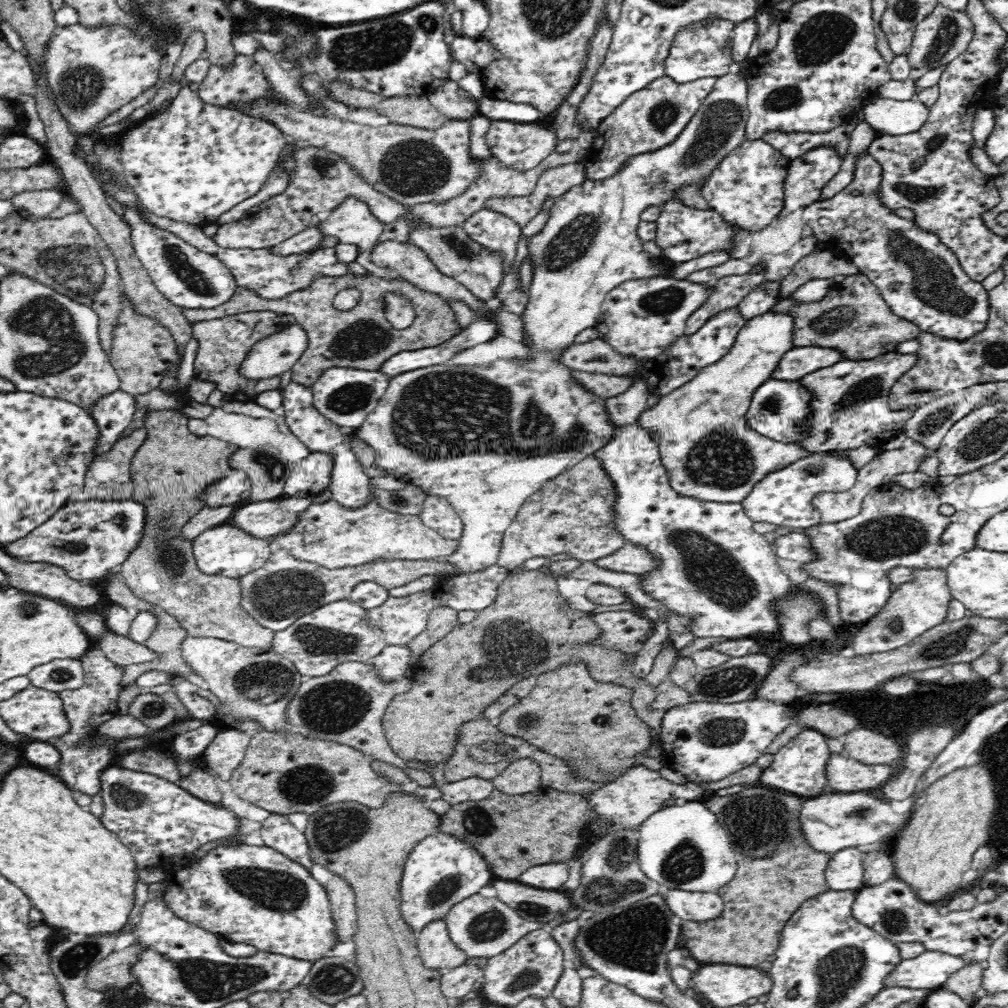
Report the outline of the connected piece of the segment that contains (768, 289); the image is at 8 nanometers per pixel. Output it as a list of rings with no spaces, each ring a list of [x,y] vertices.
[[[762,281],[737,304],[745,320],[768,312],[776,302],[782,299],[779,294],[780,281]]]

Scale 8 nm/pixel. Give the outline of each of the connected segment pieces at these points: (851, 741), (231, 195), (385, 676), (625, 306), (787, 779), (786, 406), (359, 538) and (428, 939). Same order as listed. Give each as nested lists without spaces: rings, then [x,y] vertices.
[[[858,727],[842,736],[844,755],[866,765],[894,765],[902,758],[900,744],[873,730]]]
[[[183,86],[180,88],[176,98],[171,100],[168,110],[164,110],[164,112],[145,119],[134,128],[129,128],[121,133],[121,140],[118,147],[120,164],[124,167],[124,177],[126,178],[127,185],[137,195],[140,204],[144,205],[144,208],[156,216],[165,217],[175,222],[180,221],[191,225],[210,225],[211,223],[216,223],[216,218],[222,216],[224,212],[228,212],[232,206],[236,206],[236,203],[254,196],[254,194],[265,186],[272,170],[276,168],[276,164],[280,160],[280,154],[282,154],[282,148],[284,148],[284,144],[288,140],[289,138],[270,121],[245,115],[230,107],[214,106],[213,104],[204,102],[196,89],[192,91],[190,87]]]
[[[387,645],[378,656],[372,661],[376,667],[376,674],[384,682],[392,682],[402,679],[406,674],[406,669],[410,668],[411,650],[400,645]]]
[[[670,275],[628,280],[604,297],[596,319],[596,330],[617,353],[636,359],[656,358],[664,354],[676,338],[685,334],[688,316],[708,300],[708,290],[712,287],[686,279],[678,280]]]
[[[814,729],[802,730],[786,746],[774,755],[773,762],[762,771],[759,781],[763,785],[779,788],[803,799],[816,798],[829,791],[828,779],[824,776],[824,766],[830,758],[830,746],[826,735]]]
[[[770,379],[760,386],[753,395],[747,413],[747,422],[752,431],[763,437],[771,438],[776,443],[798,443],[809,430],[807,419],[813,412],[811,403],[813,395],[798,381]]]
[[[334,499],[322,504],[312,503],[296,522],[296,526],[288,534],[272,537],[278,548],[287,550],[294,558],[305,560],[328,569],[346,568],[346,566],[360,566],[374,560],[428,560],[435,556],[449,557],[457,548],[459,541],[442,538],[432,528],[422,523],[418,515],[398,514],[390,512],[380,506],[375,500],[363,504],[355,509],[348,509]]]
[[[445,920],[432,921],[415,936],[423,965],[443,972],[469,962],[465,951],[452,943]]]

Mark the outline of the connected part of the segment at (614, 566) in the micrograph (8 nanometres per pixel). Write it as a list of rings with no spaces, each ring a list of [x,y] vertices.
[[[625,543],[620,550],[612,552],[610,556],[598,558],[598,560],[594,560],[594,563],[606,570],[635,575],[644,574],[648,570],[656,570],[656,566],[658,566],[658,561],[652,557],[652,553],[648,553],[646,549],[632,545],[632,543]]]

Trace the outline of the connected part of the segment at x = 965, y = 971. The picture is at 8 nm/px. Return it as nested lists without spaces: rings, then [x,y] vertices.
[[[973,961],[972,964],[966,964],[964,968],[956,970],[954,974],[948,976],[943,985],[947,990],[958,994],[970,1006],[975,1004],[976,992],[982,986],[982,974],[984,964]]]

